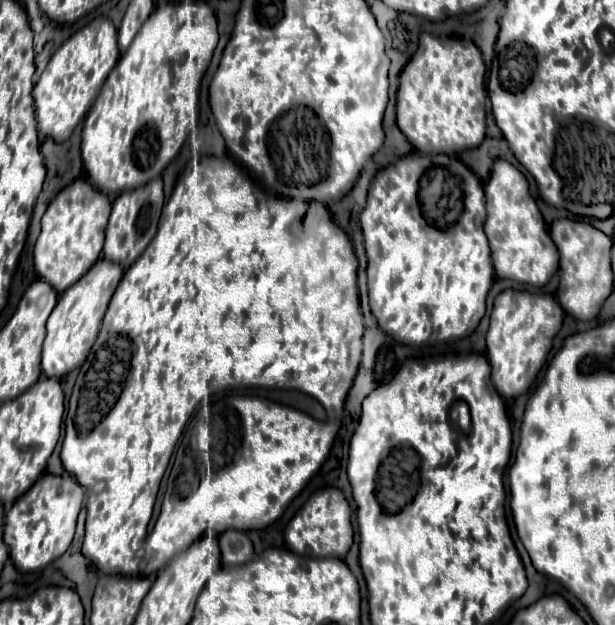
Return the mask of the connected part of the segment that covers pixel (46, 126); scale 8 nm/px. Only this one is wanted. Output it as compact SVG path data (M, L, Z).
M98 16L90 24L80 28L52 54L46 70L40 74L34 86L36 120L42 136L64 142L72 134L74 126L86 116L88 108L98 96L100 86L118 62L118 56L120 52L116 42L116 26L104 16Z

